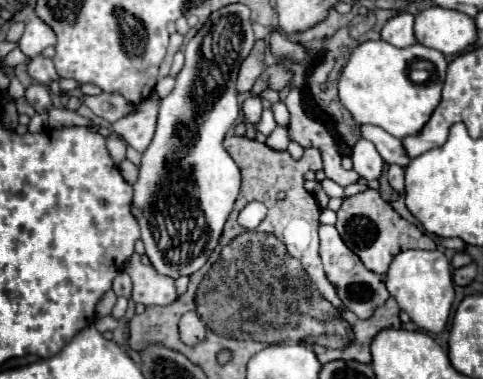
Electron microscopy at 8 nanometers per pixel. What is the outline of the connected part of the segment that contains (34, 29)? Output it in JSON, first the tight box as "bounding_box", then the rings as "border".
{"bounding_box":[20,17,56,59],"border":[[[32,17],[28,23],[26,23],[26,29],[24,29],[24,35],[20,39],[20,49],[22,53],[32,59],[36,55],[40,55],[46,47],[50,45],[56,45],[56,35],[52,31],[50,25],[42,23],[42,19],[38,17]]]}

